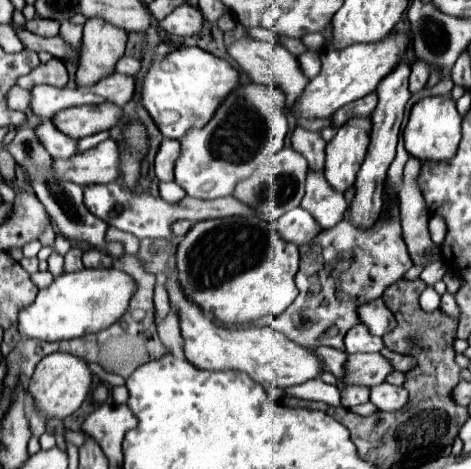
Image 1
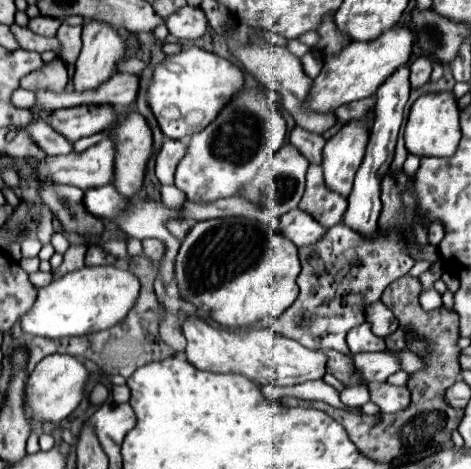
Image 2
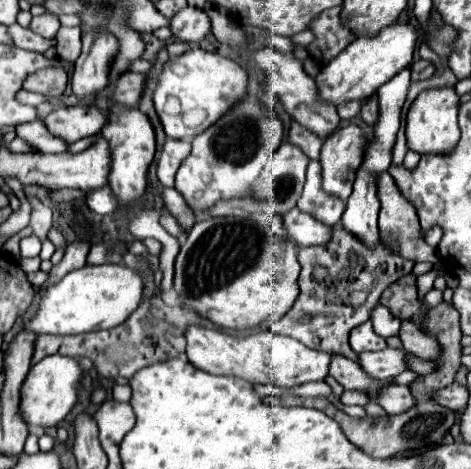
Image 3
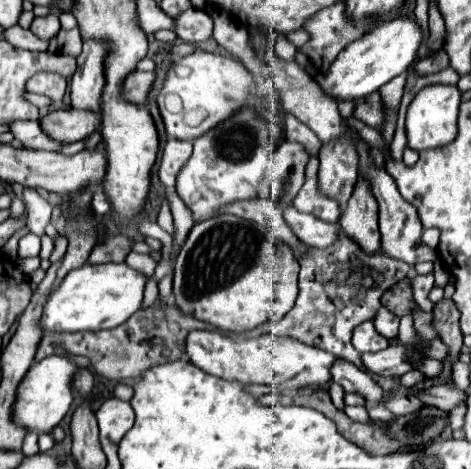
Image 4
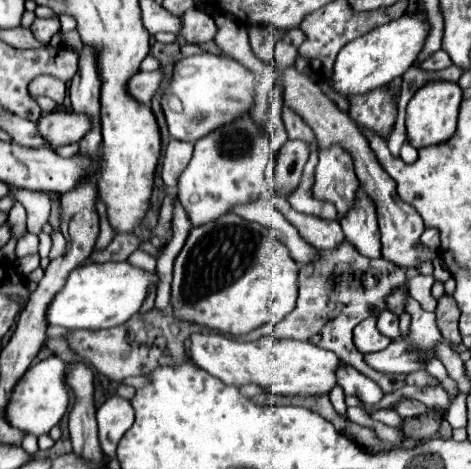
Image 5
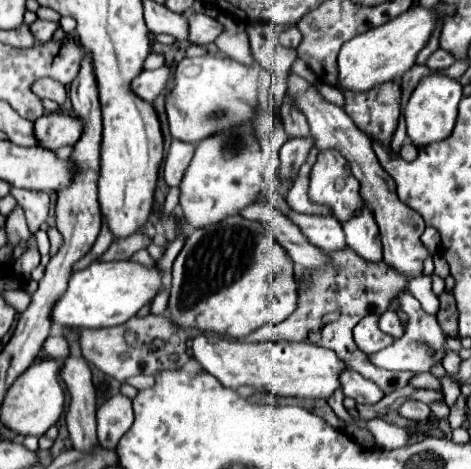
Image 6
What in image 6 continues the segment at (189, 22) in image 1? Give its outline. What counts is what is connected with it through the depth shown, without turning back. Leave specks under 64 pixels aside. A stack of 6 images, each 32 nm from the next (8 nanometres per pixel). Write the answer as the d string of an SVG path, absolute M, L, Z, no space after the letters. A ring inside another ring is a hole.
M188 14L188 18L190 18L190 42L192 44L200 44L200 46L210 44L224 32L224 26L210 16Z

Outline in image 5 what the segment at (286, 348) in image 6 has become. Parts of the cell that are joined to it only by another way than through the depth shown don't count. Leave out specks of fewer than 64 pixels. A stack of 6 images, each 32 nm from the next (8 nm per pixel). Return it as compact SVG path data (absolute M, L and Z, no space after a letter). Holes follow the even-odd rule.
M192 334L188 346L190 358L198 368L220 378L224 384L256 384L272 394L282 396L322 396L330 394L336 386L336 370L340 360L334 352L318 348L314 344L296 342L296 340L254 340L246 342L240 338L228 338L222 334Z

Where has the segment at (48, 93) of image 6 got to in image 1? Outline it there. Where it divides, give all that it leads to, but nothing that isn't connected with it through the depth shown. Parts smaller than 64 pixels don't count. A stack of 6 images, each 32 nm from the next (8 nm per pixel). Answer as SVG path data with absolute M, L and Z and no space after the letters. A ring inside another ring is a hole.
M52 58L50 62L32 70L32 74L18 78L18 86L26 88L26 90L32 90L34 86L40 86L40 84L62 88L62 86L66 86L66 82L68 82L68 72L66 72L64 62L58 58Z

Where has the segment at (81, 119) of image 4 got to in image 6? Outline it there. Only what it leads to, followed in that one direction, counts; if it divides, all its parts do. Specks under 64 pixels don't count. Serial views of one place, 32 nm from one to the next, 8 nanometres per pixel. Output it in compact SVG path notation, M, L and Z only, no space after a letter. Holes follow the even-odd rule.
M54 112L44 114L34 122L36 144L46 150L58 150L62 146L74 146L82 132L82 120Z

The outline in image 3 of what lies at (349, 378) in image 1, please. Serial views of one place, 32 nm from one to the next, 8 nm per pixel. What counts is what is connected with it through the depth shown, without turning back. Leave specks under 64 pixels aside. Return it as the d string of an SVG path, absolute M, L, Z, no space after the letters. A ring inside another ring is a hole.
M384 348L378 352L362 352L358 356L358 364L372 376L374 380L388 380L406 370L404 348Z

